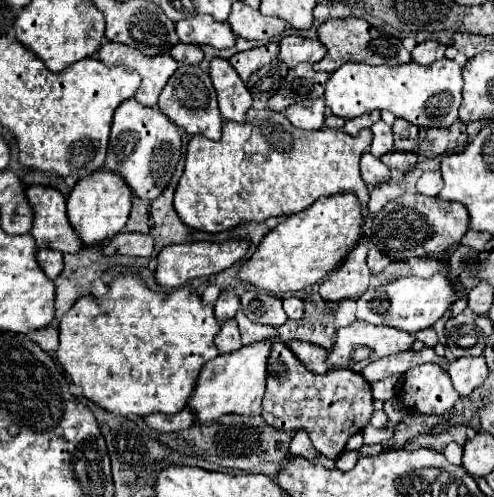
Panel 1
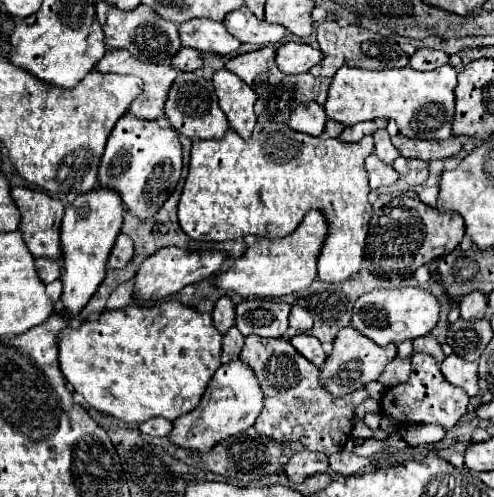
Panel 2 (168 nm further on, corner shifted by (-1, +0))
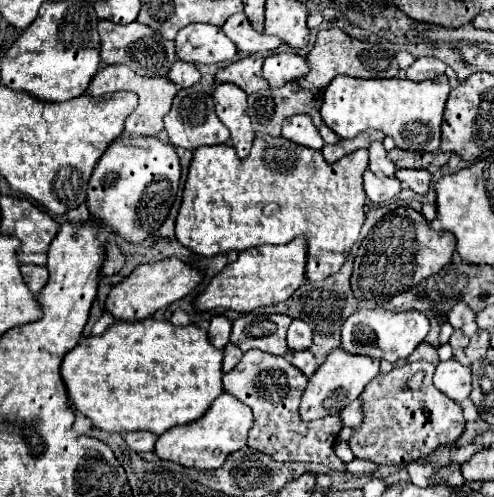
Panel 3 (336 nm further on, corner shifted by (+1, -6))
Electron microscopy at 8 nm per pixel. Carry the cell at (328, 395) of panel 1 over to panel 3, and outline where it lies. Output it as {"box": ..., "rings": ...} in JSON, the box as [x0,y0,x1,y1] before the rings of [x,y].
{"box":[222,348,346,472],"rings":[[[252,348],[242,356],[232,372],[224,374],[222,382],[228,394],[248,404],[254,412],[254,426],[248,436],[250,448],[256,448],[278,462],[316,462],[328,466],[330,470],[346,472],[346,464],[334,454],[332,448],[342,430],[342,418],[338,414],[326,416],[316,422],[318,428],[310,428],[310,422],[300,418],[300,398],[306,390],[308,378],[284,356],[274,356]]]}

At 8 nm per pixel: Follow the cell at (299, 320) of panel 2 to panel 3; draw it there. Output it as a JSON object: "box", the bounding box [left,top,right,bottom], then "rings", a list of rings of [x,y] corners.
{"box":[288,320,312,350],"rings":[[[292,320],[288,328],[288,346],[292,350],[304,350],[312,344],[312,330],[302,320]]]}

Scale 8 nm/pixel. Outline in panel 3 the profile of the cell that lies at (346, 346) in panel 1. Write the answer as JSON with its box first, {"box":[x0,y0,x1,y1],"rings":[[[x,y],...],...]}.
{"box":[300,346,380,420],"rings":[[[340,346],[334,348],[326,356],[324,364],[316,370],[316,374],[308,380],[308,386],[304,390],[302,404],[300,404],[300,416],[304,420],[318,420],[328,414],[342,412],[348,404],[352,404],[364,392],[364,388],[378,376],[378,372],[380,372],[380,360],[346,352]]]}

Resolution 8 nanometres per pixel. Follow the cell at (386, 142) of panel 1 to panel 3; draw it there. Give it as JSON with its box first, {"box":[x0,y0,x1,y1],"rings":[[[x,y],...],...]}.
{"box":[368,142,396,176],"rings":[[[372,142],[372,146],[368,148],[370,150],[370,170],[376,172],[376,174],[384,174],[384,176],[394,176],[396,172],[396,166],[394,162],[388,158],[386,154],[386,148],[382,142]]]}

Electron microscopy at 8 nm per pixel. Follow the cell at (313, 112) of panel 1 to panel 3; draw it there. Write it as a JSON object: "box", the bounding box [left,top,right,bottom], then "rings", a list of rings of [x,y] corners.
{"box":[282,114,324,150],"rings":[[[296,114],[296,116],[290,116],[288,120],[284,120],[282,136],[296,144],[314,148],[314,150],[320,150],[324,146],[318,128],[312,124],[312,118],[308,118],[306,114]]]}

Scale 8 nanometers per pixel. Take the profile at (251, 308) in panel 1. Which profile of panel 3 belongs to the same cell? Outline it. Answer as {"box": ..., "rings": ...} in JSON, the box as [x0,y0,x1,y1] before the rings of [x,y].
{"box":[230,310,292,354],"rings":[[[254,310],[242,314],[234,320],[230,342],[242,352],[250,348],[260,348],[270,354],[286,354],[286,330],[292,318],[286,314],[270,314],[264,310]]]}

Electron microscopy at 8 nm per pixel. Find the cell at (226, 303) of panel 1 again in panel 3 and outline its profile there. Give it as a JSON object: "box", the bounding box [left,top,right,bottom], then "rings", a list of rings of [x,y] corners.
{"box":[208,314,232,348],"rings":[[[216,314],[210,320],[210,328],[208,328],[208,338],[212,340],[212,344],[216,348],[224,348],[230,340],[230,330],[232,330],[232,322],[224,316],[224,314]]]}

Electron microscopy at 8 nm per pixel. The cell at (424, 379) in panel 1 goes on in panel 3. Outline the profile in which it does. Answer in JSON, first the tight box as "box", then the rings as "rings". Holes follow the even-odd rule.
{"box":[350,362,464,466],"rings":[[[406,362],[402,368],[394,368],[388,374],[378,374],[362,394],[362,408],[366,412],[364,424],[356,428],[350,438],[350,448],[356,458],[370,460],[388,466],[406,466],[422,456],[432,454],[440,446],[454,444],[464,432],[464,416],[460,404],[448,400],[432,384],[434,366],[428,362]],[[422,370],[424,382],[418,390],[408,386],[410,378]]]}

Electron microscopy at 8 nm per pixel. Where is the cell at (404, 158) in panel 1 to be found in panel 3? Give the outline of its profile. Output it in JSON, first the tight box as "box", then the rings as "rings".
{"box":[396,170,432,194],"rings":[[[396,170],[396,178],[418,194],[426,194],[432,174],[428,170]]]}

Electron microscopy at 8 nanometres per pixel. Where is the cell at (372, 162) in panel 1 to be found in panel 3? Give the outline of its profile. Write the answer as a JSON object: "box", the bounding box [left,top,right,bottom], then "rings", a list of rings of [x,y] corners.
{"box":[364,170,400,202],"rings":[[[370,170],[364,172],[364,192],[372,202],[388,202],[400,192],[400,180],[390,176],[380,176]]]}

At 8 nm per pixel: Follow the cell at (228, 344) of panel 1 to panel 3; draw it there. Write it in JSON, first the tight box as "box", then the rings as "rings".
{"box":[222,342,242,372],"rings":[[[228,342],[226,346],[224,346],[224,360],[222,360],[222,370],[224,372],[230,372],[238,362],[240,362],[240,356],[242,356],[242,352],[240,352],[240,348],[236,348],[236,344],[232,344],[232,342]]]}

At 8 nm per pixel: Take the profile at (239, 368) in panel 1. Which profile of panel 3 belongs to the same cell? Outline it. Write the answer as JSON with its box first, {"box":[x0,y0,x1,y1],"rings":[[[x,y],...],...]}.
{"box":[154,392,252,470],"rings":[[[222,392],[212,406],[206,410],[206,414],[186,426],[176,426],[164,432],[164,436],[158,436],[154,452],[170,462],[188,466],[188,468],[200,468],[200,470],[212,470],[224,464],[226,456],[230,452],[236,452],[246,444],[248,432],[252,428],[252,410],[236,400],[232,394]]]}

